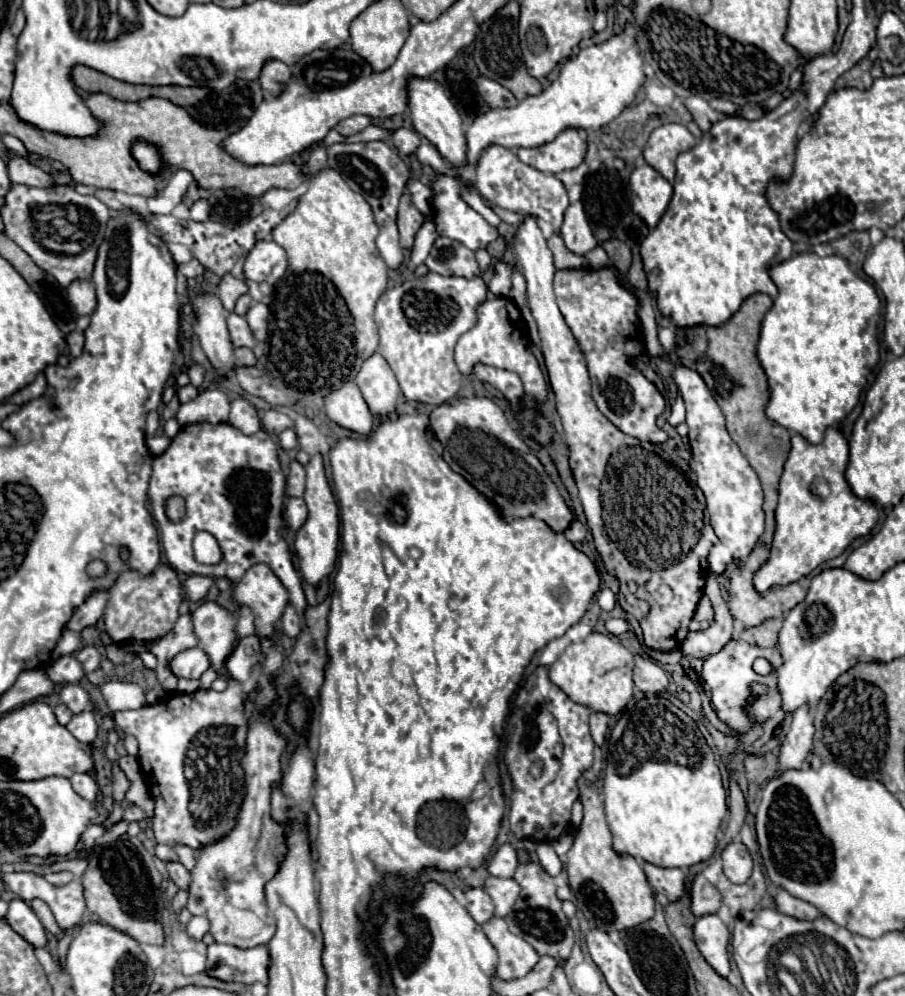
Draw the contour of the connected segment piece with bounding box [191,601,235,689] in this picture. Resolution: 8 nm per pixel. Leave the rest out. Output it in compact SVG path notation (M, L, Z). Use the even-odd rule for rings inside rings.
M201 603L193 617L193 629L199 637L199 647L209 655L211 667L201 675L199 689L211 689L211 683L217 679L217 669L231 655L231 645L235 639L235 623L231 613L221 609L215 603Z

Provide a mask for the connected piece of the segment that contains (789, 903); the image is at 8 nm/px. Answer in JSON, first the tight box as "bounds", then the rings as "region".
{"bounds":[775,889,821,921],"region":[[[779,889],[779,893],[775,895],[775,905],[777,905],[779,913],[785,913],[789,917],[803,919],[803,921],[813,921],[821,915],[811,903],[805,903],[805,901],[789,895],[785,889]]]}

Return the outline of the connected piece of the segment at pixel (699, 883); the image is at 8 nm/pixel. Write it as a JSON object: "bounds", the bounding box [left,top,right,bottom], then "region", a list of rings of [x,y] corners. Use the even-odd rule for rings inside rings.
{"bounds":[691,873,721,917],"region":[[[697,873],[691,883],[691,911],[695,917],[717,913],[721,905],[719,891],[703,877],[703,873]]]}

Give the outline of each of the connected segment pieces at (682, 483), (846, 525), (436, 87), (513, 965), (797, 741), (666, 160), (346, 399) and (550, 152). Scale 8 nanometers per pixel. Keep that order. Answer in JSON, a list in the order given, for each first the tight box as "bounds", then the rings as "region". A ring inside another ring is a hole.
[{"bounds":[511,215,717,651],"region":[[[525,215],[521,225],[517,225],[511,251],[515,253],[515,263],[521,265],[521,273],[527,279],[527,303],[539,327],[541,351],[545,357],[549,383],[557,399],[557,413],[563,421],[565,441],[571,451],[569,453],[571,469],[579,487],[579,499],[583,503],[587,525],[595,539],[595,547],[601,553],[607,571],[619,579],[621,583],[619,605],[627,613],[639,619],[641,629],[645,633],[645,645],[659,651],[675,649],[687,637],[687,623],[691,621],[697,603],[703,597],[703,585],[709,573],[707,553],[717,543],[717,535],[709,523],[709,515],[697,501],[683,471],[667,453],[663,453],[659,447],[649,447],[649,445],[643,447],[639,445],[639,441],[637,445],[631,445],[631,437],[613,427],[595,407],[595,401],[591,399],[591,385],[585,367],[585,357],[571,329],[565,325],[565,317],[561,317],[561,311],[555,301],[553,293],[555,265],[551,251],[547,249],[545,237],[537,225],[537,217]]]},{"bounds":[753,429,877,593],"region":[[[827,429],[819,445],[807,443],[801,435],[791,435],[791,451],[779,481],[779,503],[775,509],[775,535],[769,559],[753,577],[759,593],[773,585],[789,585],[809,575],[821,563],[839,557],[857,537],[865,537],[877,523],[877,507],[857,499],[845,481],[849,447],[843,435]]]},{"bounds":[405,77,467,165],"region":[[[409,77],[407,85],[405,85],[405,91],[407,91],[409,111],[411,111],[411,121],[413,121],[415,131],[419,135],[427,137],[439,149],[439,153],[445,159],[449,159],[453,165],[467,165],[467,159],[465,159],[465,133],[463,133],[461,115],[457,113],[455,105],[445,95],[443,85],[433,81],[433,79]]]},{"bounds":[483,917,539,979],"region":[[[491,917],[487,923],[483,923],[483,931],[499,955],[497,977],[501,979],[523,977],[539,961],[537,951],[525,939],[513,935],[505,919]]]},{"bounds":[777,707,813,769],"region":[[[807,707],[797,709],[785,729],[781,739],[781,751],[777,755],[777,769],[801,769],[807,755],[813,749],[813,713]]]},{"bounds":[643,123,695,183],"region":[[[667,123],[651,133],[643,157],[655,171],[659,171],[669,183],[673,183],[677,155],[691,149],[693,145],[695,137],[689,133],[687,127],[679,123]]]},{"bounds":[325,381,373,435],"region":[[[347,381],[325,397],[325,413],[337,425],[361,435],[369,435],[373,429],[373,415],[353,381]]]},{"bounds":[517,129,587,173],"region":[[[565,129],[561,131],[551,143],[545,143],[537,149],[517,149],[517,157],[543,171],[543,173],[561,173],[565,169],[575,169],[585,161],[587,155],[587,141],[579,129]]]}]

